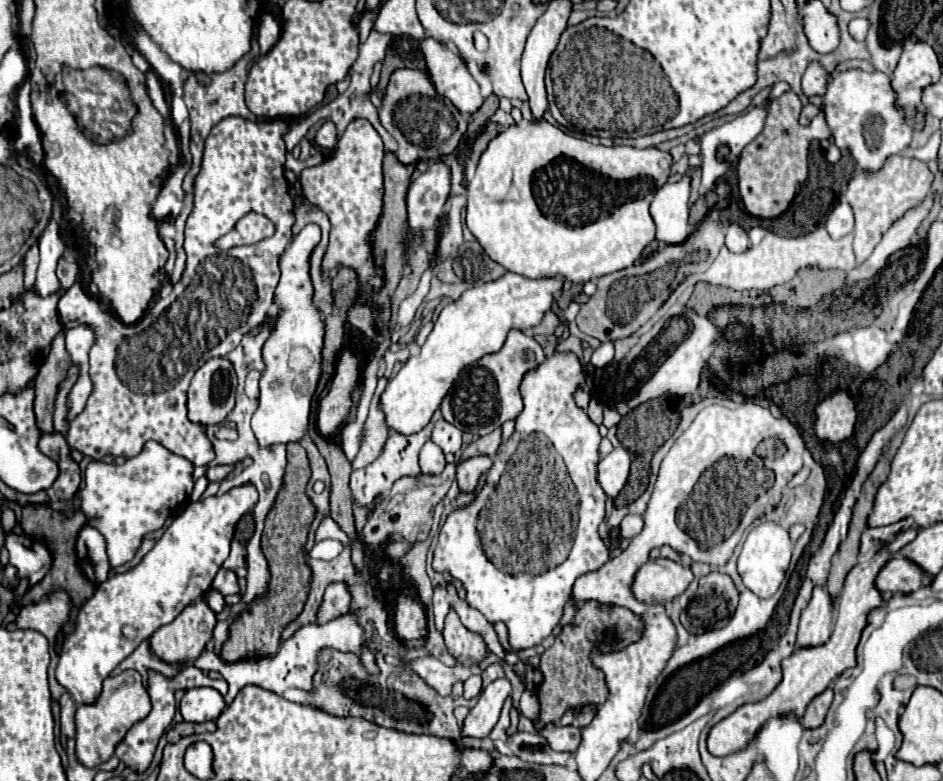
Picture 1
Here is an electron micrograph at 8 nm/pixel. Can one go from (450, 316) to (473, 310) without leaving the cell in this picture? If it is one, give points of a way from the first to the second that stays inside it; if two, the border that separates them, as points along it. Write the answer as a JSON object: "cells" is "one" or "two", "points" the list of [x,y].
{"cells":"one","points":[[472,315]]}

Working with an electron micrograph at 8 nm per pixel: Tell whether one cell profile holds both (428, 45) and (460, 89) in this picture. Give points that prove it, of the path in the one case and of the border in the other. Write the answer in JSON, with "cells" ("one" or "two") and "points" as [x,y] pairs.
{"cells":"one","points":[[455,80],[461,88]]}

